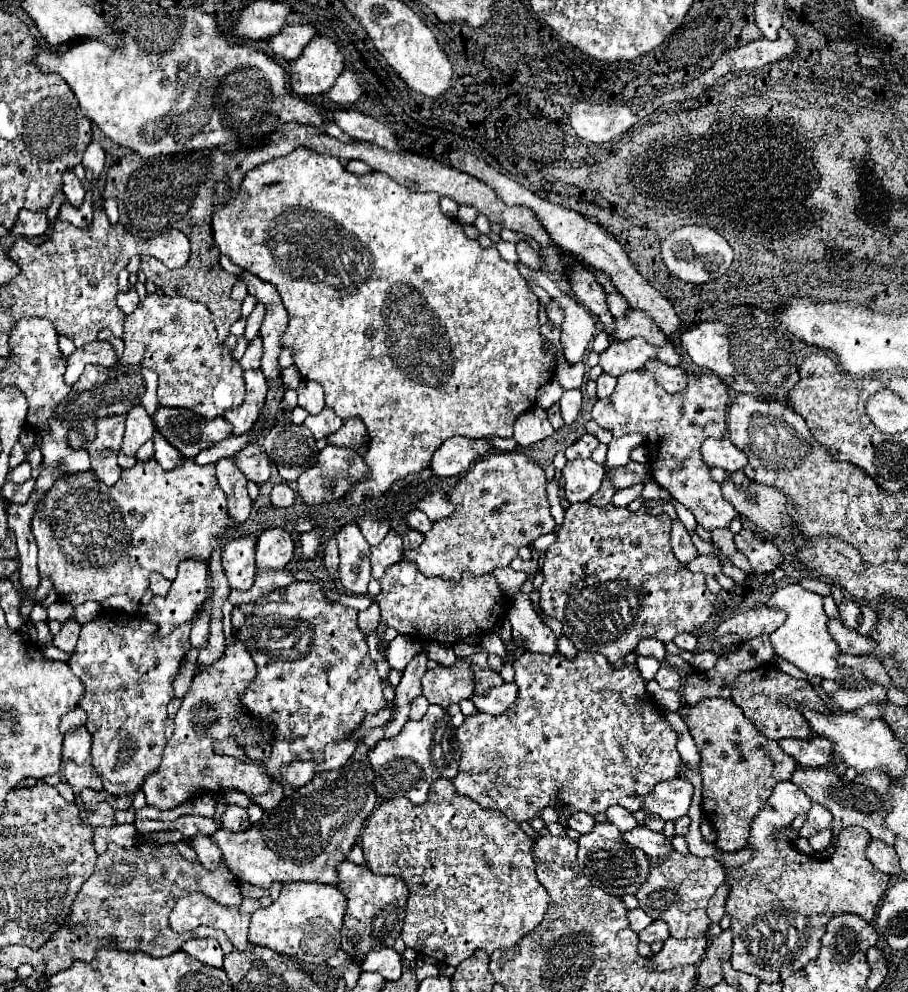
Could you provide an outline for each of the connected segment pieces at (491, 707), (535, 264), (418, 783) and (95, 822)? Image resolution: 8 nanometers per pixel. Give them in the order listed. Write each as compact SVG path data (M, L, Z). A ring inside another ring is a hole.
M510 682L500 688L490 688L486 694L472 694L470 700L476 704L478 710L498 716L504 710L508 710L508 706L516 700L516 696L518 696L518 686Z
M526 240L516 242L516 252L518 252L518 256L520 256L520 262L524 262L526 266L530 266L530 268L534 268L534 270L540 270L540 268L542 268L540 256L534 252L534 248L532 248Z
M431 704L426 712L426 720L408 720L400 734L378 740L376 748L368 752L368 758L374 770L374 790L378 800L406 796L412 804L424 804L428 800L428 788L432 782L452 778L452 774L458 772L460 752L456 746L456 728L452 726L446 709Z
M100 802L100 806L92 812L80 808L80 818L84 824L92 826L92 828L98 828L98 826L114 826L116 820L114 820L114 810L108 802Z

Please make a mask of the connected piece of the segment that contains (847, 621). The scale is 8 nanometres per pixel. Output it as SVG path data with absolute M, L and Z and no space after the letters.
M846 600L838 610L840 610L840 616L842 616L844 626L850 628L850 630L858 630L858 626L860 626L860 616L862 616L860 606L858 606L856 602L852 602L852 600Z

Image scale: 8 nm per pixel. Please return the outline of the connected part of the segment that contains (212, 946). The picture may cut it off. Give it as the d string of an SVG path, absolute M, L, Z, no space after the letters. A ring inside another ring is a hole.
M206 938L206 940L188 940L186 944L182 944L182 950L188 952L194 958L200 958L202 962L206 962L208 966L216 966L222 968L222 958L224 952L220 948L220 944L214 938Z

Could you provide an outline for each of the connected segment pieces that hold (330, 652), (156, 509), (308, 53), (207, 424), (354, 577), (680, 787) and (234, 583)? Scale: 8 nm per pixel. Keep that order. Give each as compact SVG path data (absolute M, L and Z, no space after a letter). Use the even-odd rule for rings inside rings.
M294 582L284 590L274 590L266 598L258 598L254 606L254 614L250 614L246 624L238 628L238 638L252 654L258 666L258 676L248 690L240 694L240 700L250 714L270 720L276 726L272 754L264 760L264 770L284 784L286 796L290 796L296 788L280 778L280 766L292 762L294 758L322 762L324 746L328 742L352 738L360 730L362 720L368 714L376 716L388 706L388 702L384 698L382 680L376 672L376 662L370 658L366 638L356 624L354 608L330 604L326 594L310 582Z
M150 458L124 470L114 486L106 486L92 470L58 478L32 518L32 534L38 544L38 570L40 576L48 576L54 582L58 596L74 606L88 600L102 604L106 598L118 594L138 604L150 572L160 572L164 578L174 580L176 566L182 560L210 558L218 540L240 526L226 512L226 494L218 486L214 464L198 466L186 460L182 466L164 472Z
M314 36L304 54L290 64L290 86L298 96L328 92L344 72L344 54L326 36Z
M160 406L154 416L156 430L186 458L230 436L232 426L224 418L206 420L184 408Z
M346 524L335 535L340 562L338 578L346 592L350 594L368 594L370 582L370 544L364 540L358 524Z
M684 778L660 782L654 792L644 800L644 812L658 814L662 820L676 822L678 818L688 814L692 792L692 784Z
M256 536L234 538L226 544L222 552L222 568L230 588L248 590L254 584L256 576L254 548L256 548Z

